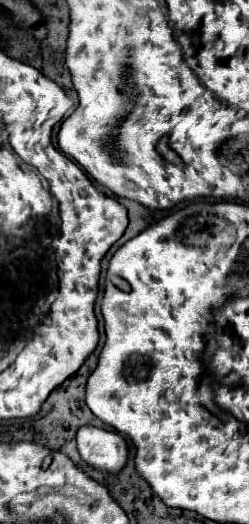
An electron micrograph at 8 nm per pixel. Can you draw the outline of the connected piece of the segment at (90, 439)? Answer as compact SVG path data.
M80 427L78 435L80 457L94 469L118 475L128 463L128 443L116 431L106 431L98 427Z

